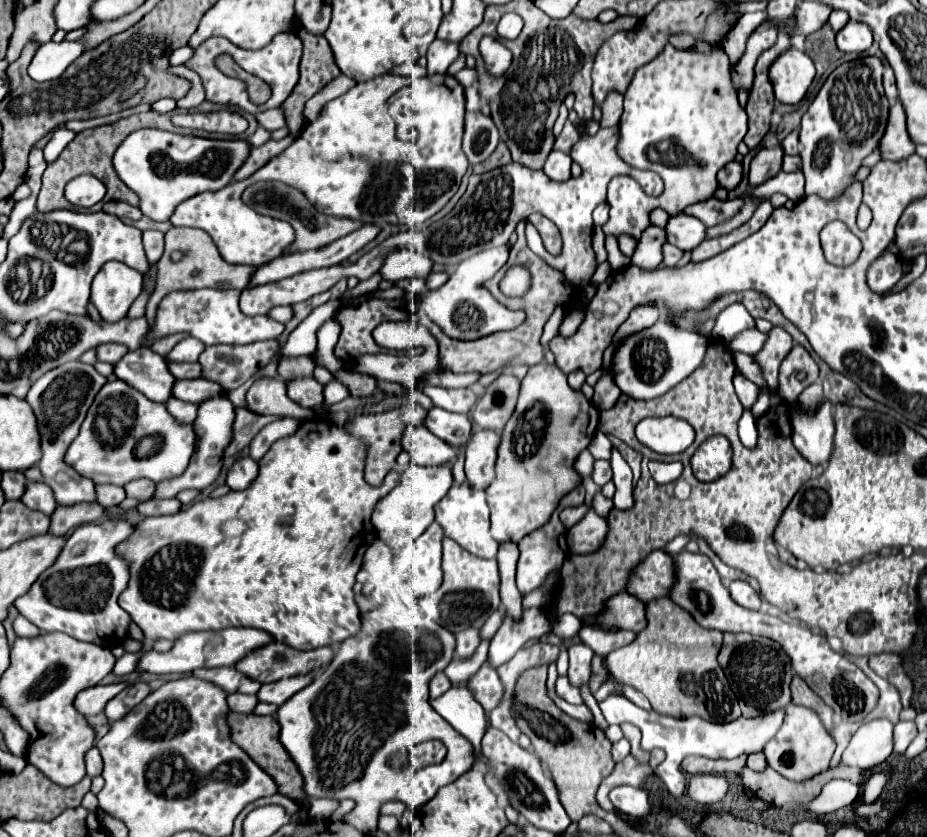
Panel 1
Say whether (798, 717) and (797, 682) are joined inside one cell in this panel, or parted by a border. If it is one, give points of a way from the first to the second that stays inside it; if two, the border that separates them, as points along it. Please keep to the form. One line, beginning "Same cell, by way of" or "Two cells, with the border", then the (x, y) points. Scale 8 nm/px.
Two cells, with the border (792, 703), (796, 706), (806, 707), (810, 710), (813, 710), (820, 717), (820, 720), (823, 722), (823, 725), (826, 728)

